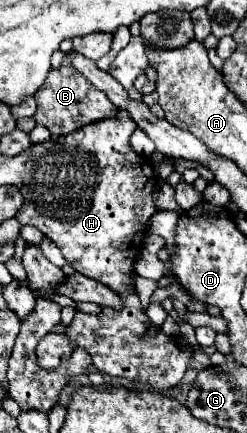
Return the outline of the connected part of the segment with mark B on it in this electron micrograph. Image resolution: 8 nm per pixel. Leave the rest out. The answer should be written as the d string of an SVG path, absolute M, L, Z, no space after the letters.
M64 57L62 65L58 69L50 69L44 85L36 91L34 99L38 103L38 109L34 113L36 123L48 127L54 137L72 133L74 129L78 129L90 121L100 121L104 117L112 117L116 113L116 107L112 105L112 101L108 101L108 97L104 97L104 93L100 93L100 89L96 89L90 81L80 77L80 73L76 73L76 69L72 69L68 65L68 57Z

